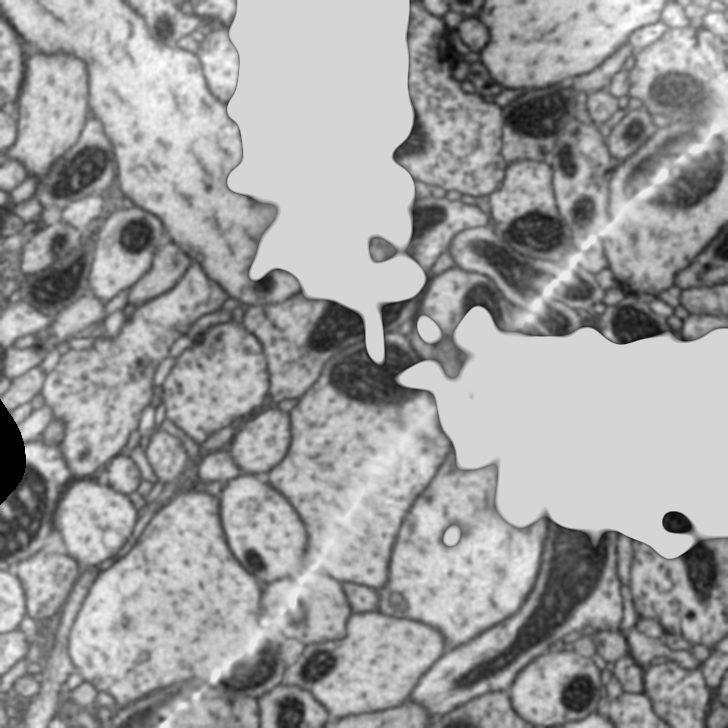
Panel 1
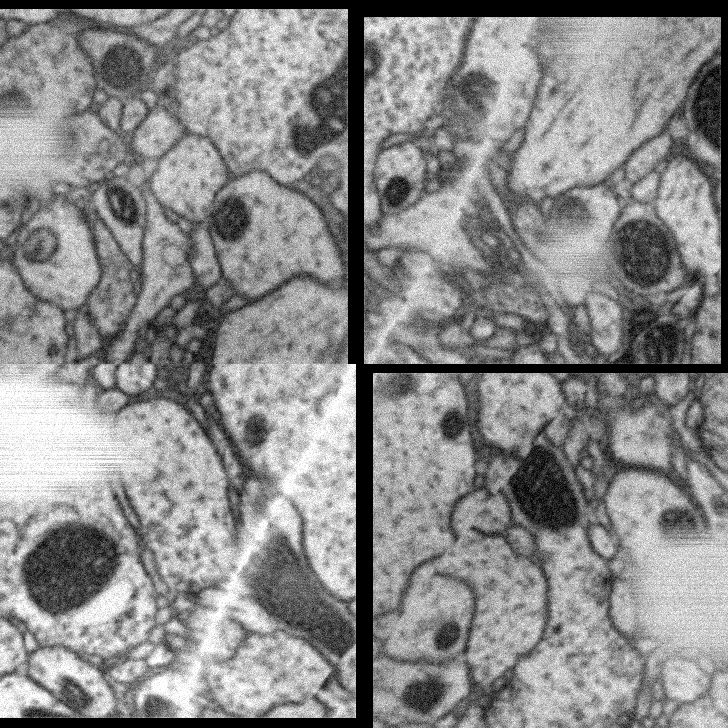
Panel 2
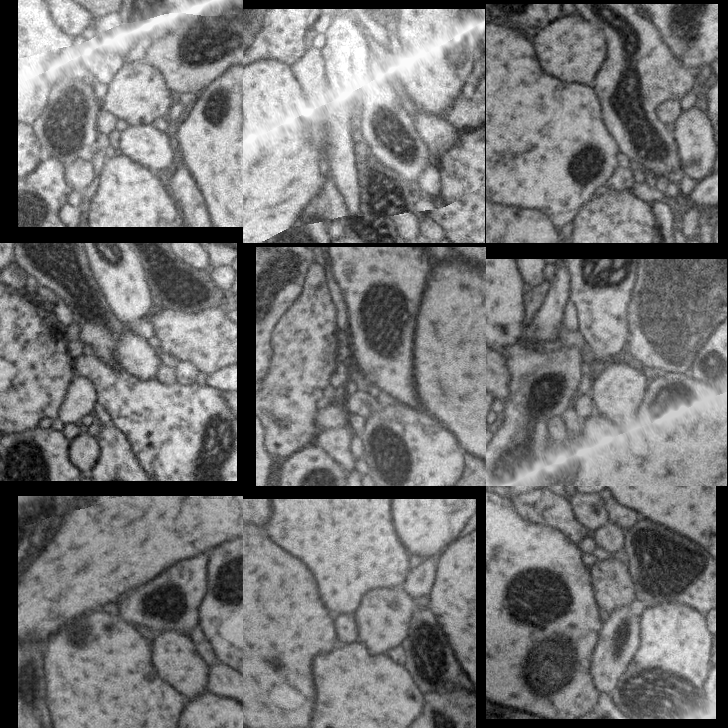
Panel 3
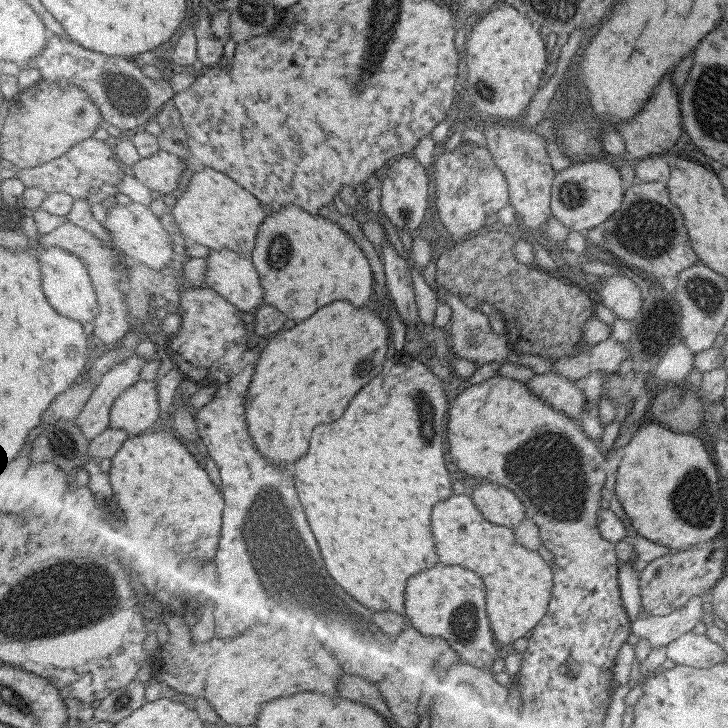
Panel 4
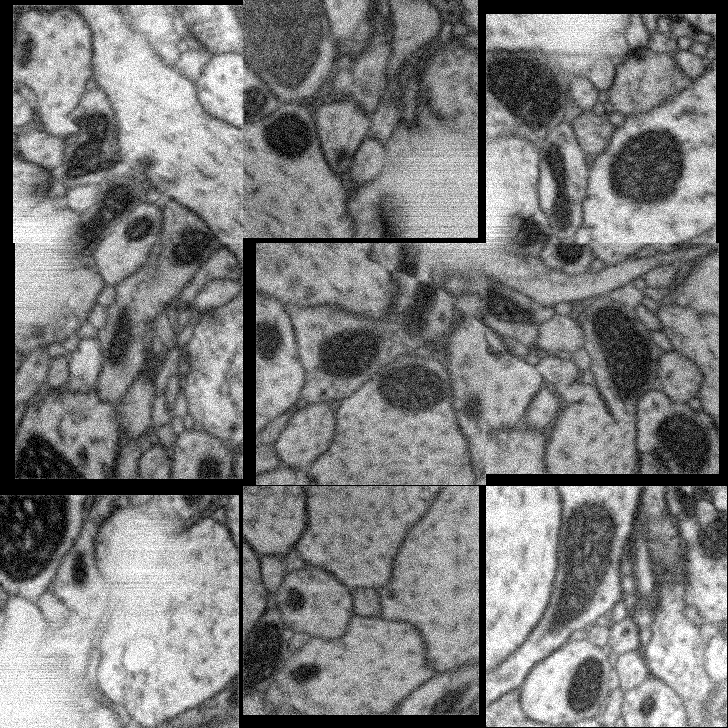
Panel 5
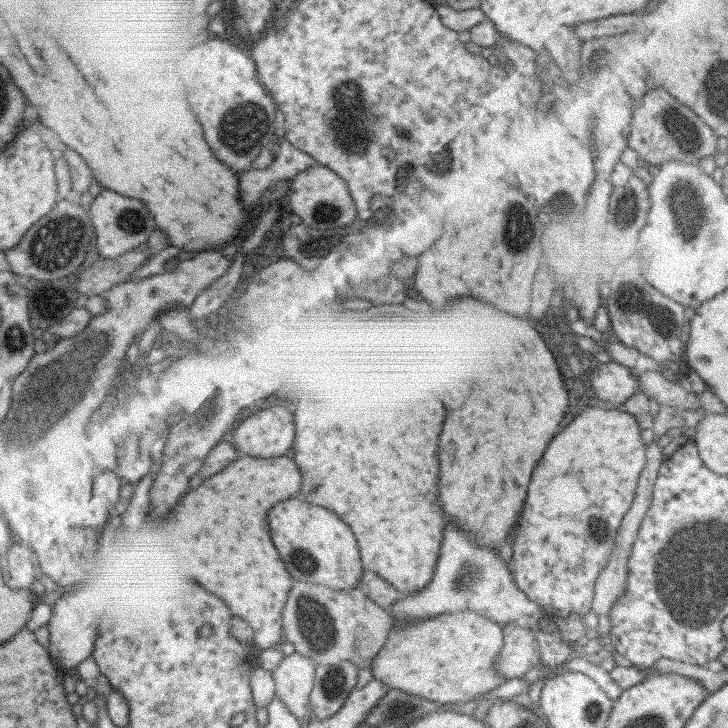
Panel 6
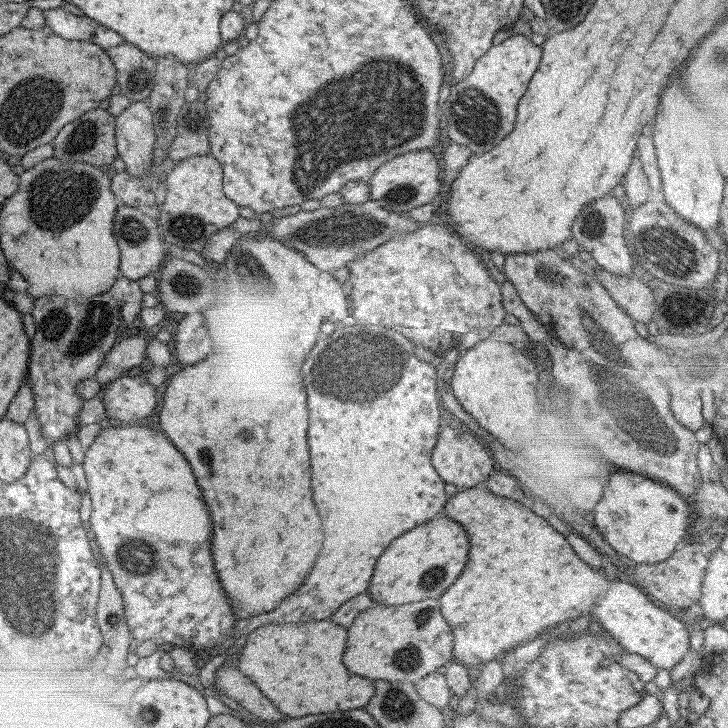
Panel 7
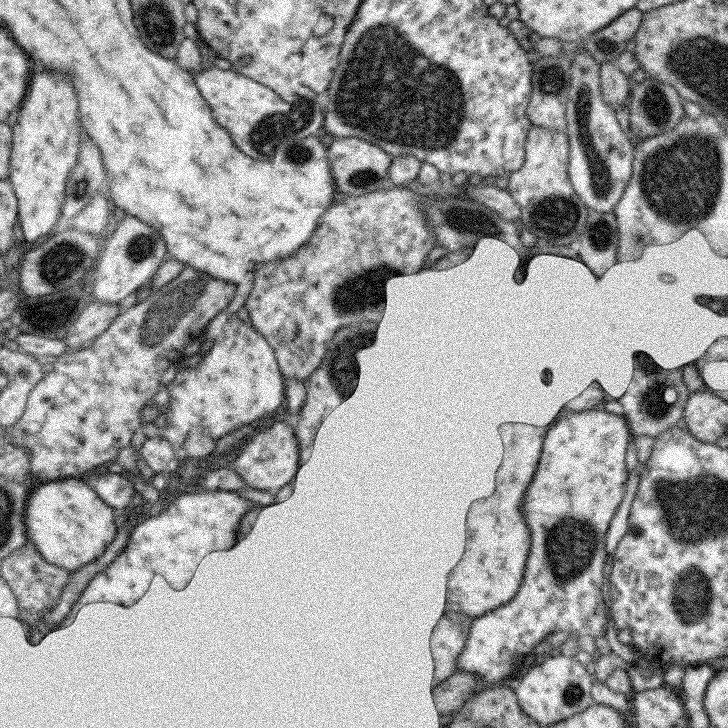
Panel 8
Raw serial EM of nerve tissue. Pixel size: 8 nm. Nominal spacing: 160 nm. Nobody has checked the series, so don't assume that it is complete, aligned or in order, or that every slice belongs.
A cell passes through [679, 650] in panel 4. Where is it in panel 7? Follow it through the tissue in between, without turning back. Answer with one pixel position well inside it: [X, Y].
[522, 578]

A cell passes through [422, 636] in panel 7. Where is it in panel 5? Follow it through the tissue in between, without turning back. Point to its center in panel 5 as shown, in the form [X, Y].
[312, 603]

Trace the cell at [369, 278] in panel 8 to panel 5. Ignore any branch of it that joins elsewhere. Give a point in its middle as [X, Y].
[340, 350]

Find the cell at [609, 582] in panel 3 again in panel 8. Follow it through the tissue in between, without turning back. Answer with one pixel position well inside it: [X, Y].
[653, 108]

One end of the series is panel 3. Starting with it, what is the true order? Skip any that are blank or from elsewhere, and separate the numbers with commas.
3, 5, 1, 8, 7, 6, 2, 4

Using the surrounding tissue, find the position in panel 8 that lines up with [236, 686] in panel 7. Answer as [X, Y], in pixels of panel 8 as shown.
[489, 668]

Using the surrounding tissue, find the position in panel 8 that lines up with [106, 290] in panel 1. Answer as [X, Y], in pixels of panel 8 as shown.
[100, 307]

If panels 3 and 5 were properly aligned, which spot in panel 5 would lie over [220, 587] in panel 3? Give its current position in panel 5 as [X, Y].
[285, 341]

